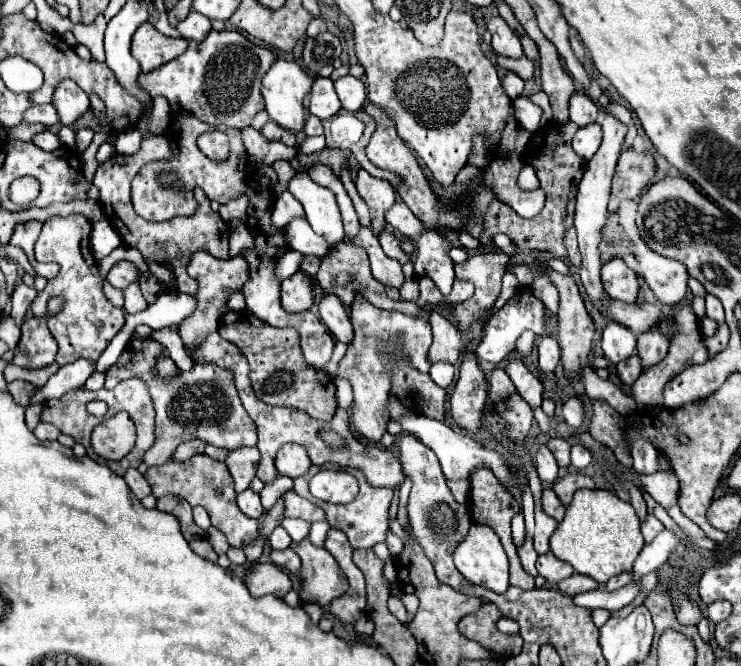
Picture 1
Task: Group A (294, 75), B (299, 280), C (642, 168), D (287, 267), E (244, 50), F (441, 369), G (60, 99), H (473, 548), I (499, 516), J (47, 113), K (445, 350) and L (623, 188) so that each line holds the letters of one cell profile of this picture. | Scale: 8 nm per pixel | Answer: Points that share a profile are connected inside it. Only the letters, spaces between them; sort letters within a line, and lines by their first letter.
A
B
C L
D
E
F
G
H
I
J
K

